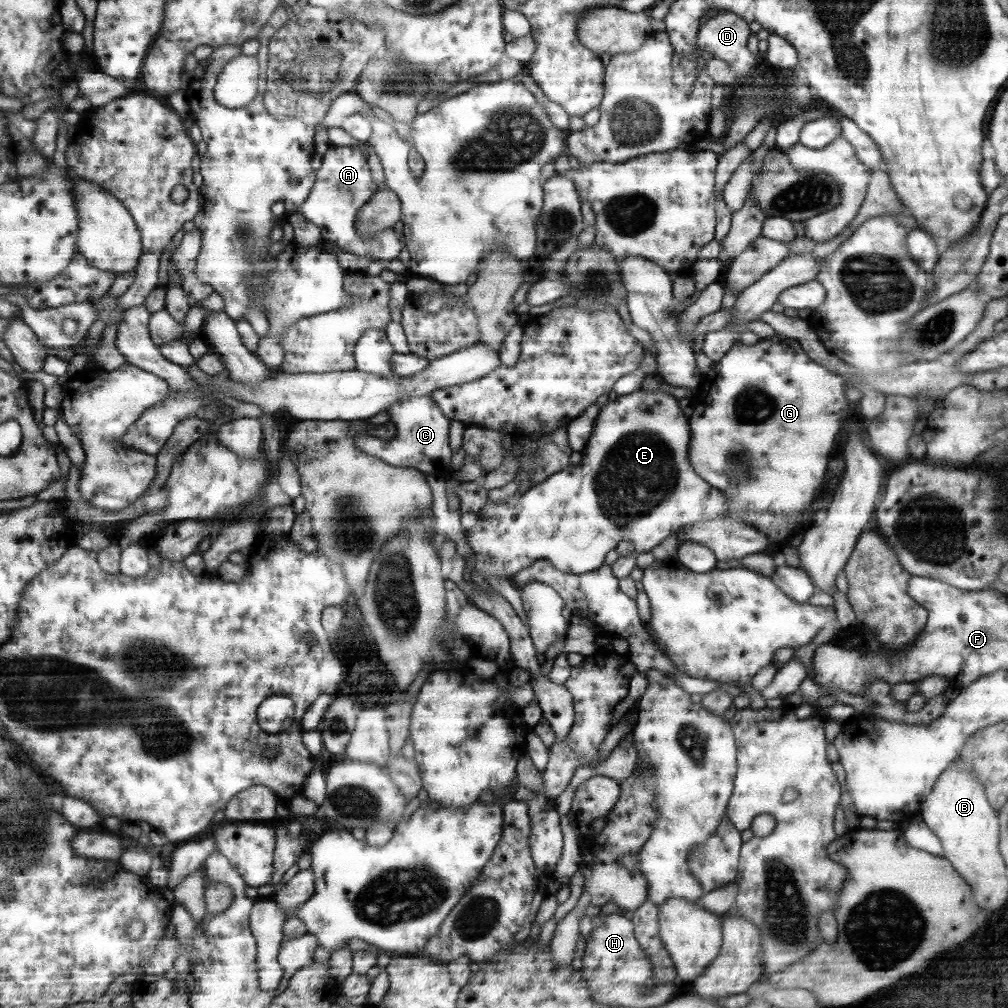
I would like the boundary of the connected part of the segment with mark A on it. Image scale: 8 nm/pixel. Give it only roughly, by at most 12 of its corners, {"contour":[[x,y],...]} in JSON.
{"contour":[[331,146],[298,212],[350,254],[386,268],[406,246],[387,228],[359,236],[377,191],[358,146]]}

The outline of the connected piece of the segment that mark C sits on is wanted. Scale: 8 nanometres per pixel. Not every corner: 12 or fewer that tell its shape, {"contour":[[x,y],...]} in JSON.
{"contour":[[430,395],[386,411],[396,436],[375,458],[452,472],[451,420]]}

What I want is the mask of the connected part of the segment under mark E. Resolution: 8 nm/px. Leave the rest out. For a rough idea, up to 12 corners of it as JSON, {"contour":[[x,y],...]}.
{"contour":[[676,397],[595,418],[581,463],[465,532],[474,572],[584,574],[732,516]]}

